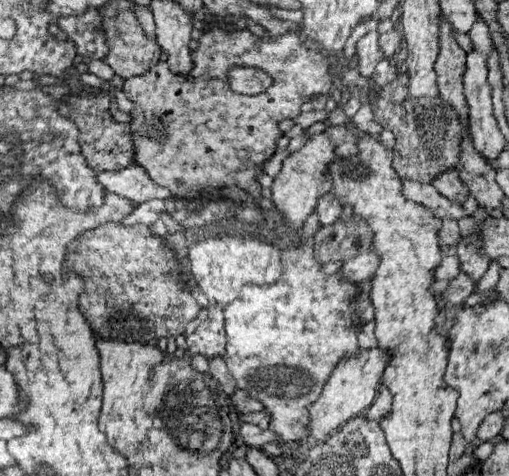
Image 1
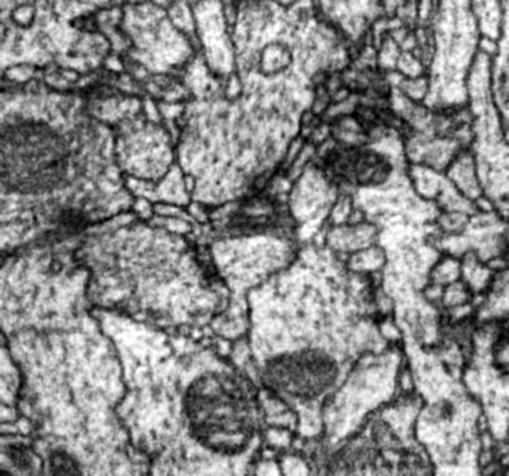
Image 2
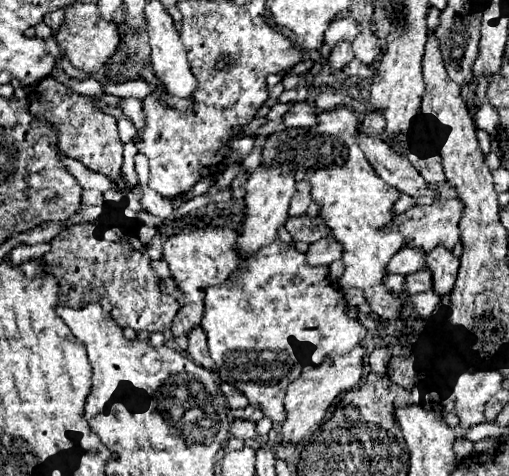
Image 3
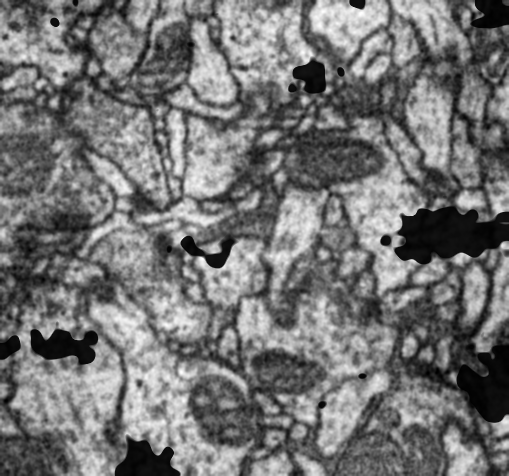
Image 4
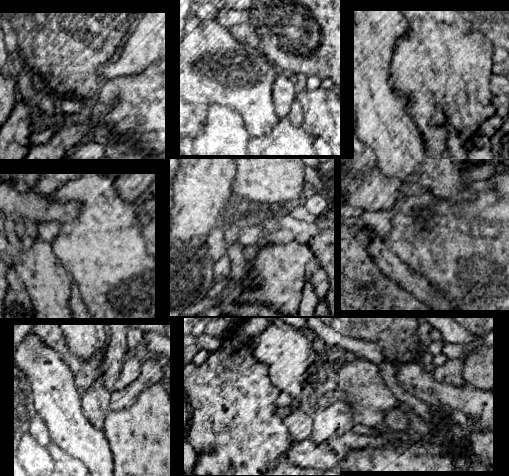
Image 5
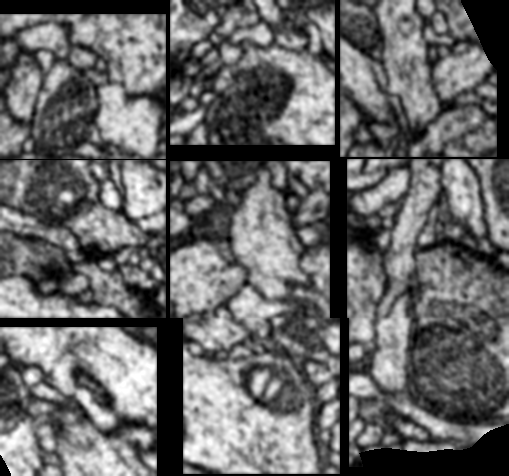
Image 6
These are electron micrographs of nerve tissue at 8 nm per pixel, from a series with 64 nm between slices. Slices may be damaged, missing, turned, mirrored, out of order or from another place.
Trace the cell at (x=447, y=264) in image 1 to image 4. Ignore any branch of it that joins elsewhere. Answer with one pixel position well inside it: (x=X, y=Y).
(x=434, y=270)

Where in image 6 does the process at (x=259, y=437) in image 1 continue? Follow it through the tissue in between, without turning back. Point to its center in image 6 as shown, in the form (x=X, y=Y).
(x=330, y=413)

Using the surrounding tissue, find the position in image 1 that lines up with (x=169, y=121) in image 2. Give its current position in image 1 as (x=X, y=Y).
(x=133, y=116)

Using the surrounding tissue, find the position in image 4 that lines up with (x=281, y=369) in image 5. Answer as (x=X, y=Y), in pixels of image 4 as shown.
(x=217, y=67)

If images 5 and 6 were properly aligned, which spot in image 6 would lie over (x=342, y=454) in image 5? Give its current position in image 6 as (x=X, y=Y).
(x=5, y=54)

